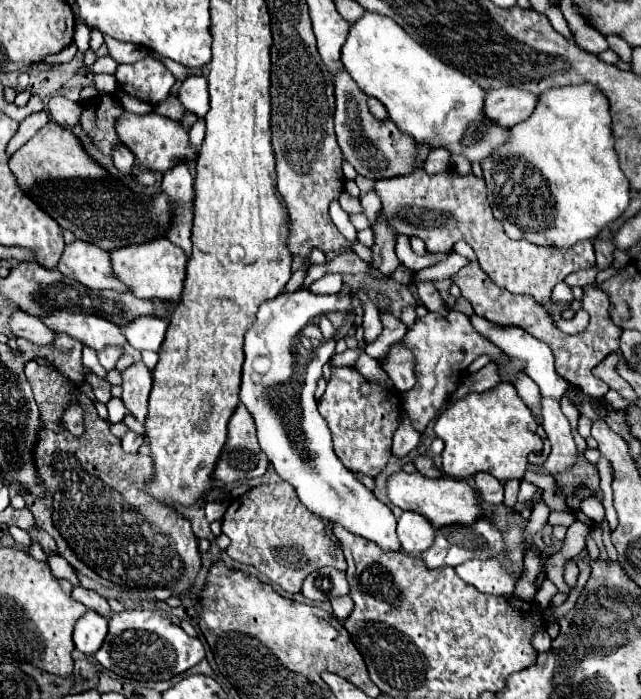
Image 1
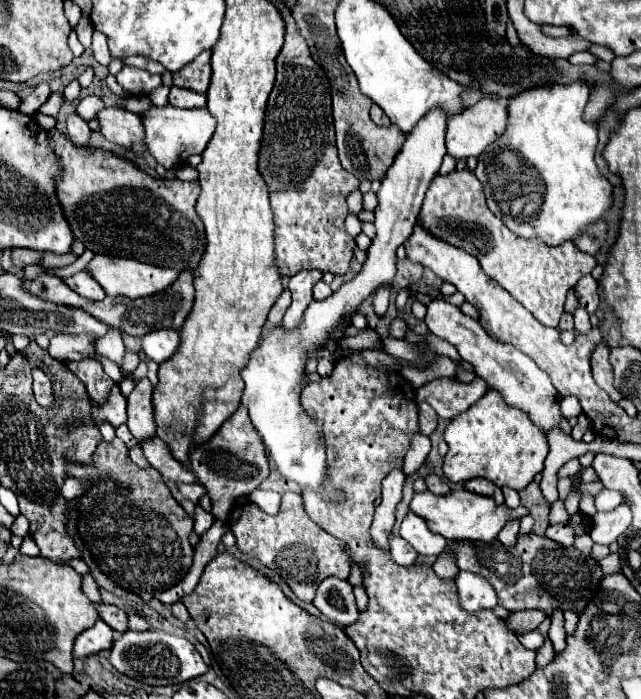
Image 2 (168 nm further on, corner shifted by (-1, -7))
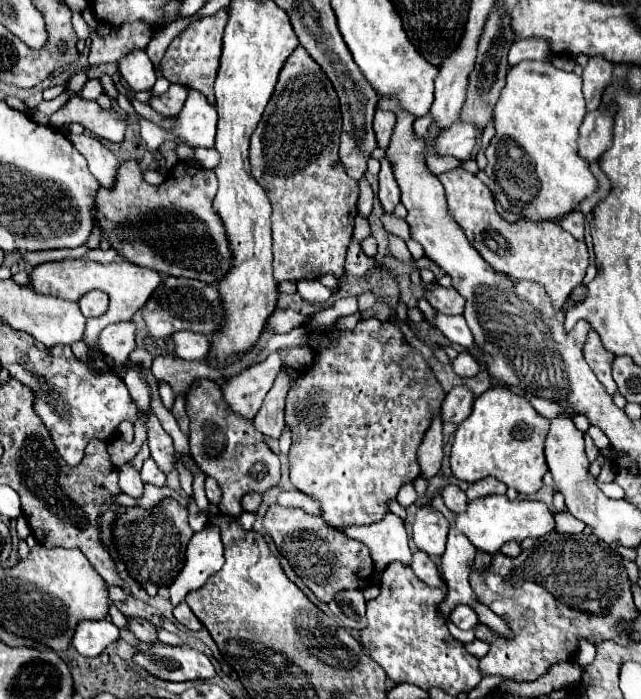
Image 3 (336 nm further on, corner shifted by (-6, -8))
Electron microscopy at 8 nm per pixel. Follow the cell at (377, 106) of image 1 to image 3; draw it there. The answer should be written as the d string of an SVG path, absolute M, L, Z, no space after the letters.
M375 112L375 120L373 120L373 130L375 130L375 140L379 148L387 148L389 146L389 138L395 126L395 116L391 112Z

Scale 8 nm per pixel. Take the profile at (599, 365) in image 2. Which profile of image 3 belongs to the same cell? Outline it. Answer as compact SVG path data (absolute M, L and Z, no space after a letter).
M595 330L589 332L587 342L583 346L583 354L585 354L587 364L591 366L591 370L599 378L599 382L607 388L609 394L615 394L617 384L615 384L615 380L611 376L611 364L613 364L615 356L603 346L603 342L601 342L601 338L599 338L599 334Z

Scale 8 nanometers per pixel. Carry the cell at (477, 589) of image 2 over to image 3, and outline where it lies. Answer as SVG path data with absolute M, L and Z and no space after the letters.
M459 604L459 606L455 606L453 612L449 614L449 620L451 620L457 628L461 628L461 630L471 630L471 628L477 624L477 614L475 614L469 606Z

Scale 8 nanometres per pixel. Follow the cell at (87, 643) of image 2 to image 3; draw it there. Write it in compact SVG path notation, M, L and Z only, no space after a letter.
M83 620L73 634L71 644L83 656L99 656L119 638L119 628L111 620Z

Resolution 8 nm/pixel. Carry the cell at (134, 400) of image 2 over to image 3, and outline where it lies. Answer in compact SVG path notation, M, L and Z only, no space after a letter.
M153 412L147 416L147 442L151 448L151 458L157 462L157 466L165 474L169 474L175 468L177 452L173 448L171 436L161 428L161 424Z

